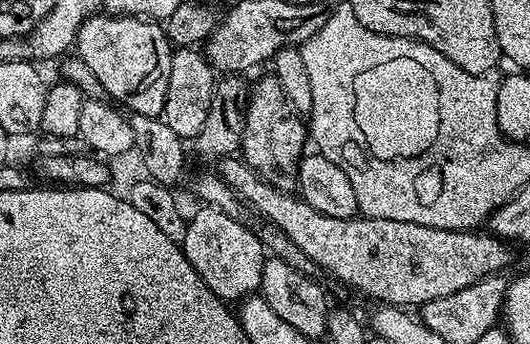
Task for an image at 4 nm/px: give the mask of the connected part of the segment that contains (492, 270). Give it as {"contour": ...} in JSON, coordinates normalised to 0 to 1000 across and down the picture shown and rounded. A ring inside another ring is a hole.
{"contour":[[[447,451],[425,453],[421,465],[409,468],[408,500],[458,593],[481,619],[487,613],[494,634],[540,680],[574,733],[581,756],[587,756],[594,782],[609,779],[642,823],[700,860],[715,887],[794,890],[823,866],[845,866],[845,855],[860,855],[860,843],[875,843],[913,808],[953,794],[953,779],[962,767],[964,712],[945,686],[917,669],[830,669],[815,657],[792,657],[785,645],[747,645],[732,634],[702,634],[681,622],[664,634],[619,634],[619,622],[589,610],[589,599],[581,599],[581,587],[570,578],[568,567],[532,558],[513,544]]]}

